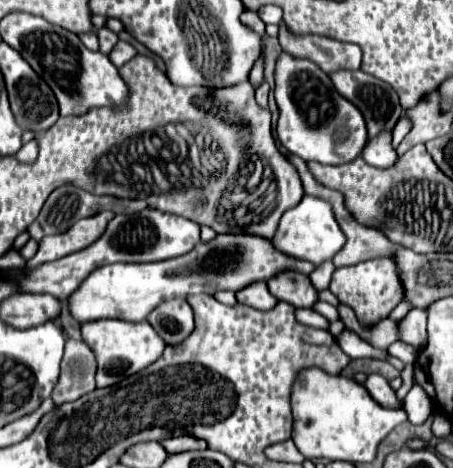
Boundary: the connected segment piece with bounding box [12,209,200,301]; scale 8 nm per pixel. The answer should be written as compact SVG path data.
M144 209L140 213L132 215L116 215L102 237L94 241L90 247L76 251L68 257L62 257L58 261L52 261L48 265L40 265L36 269L26 269L26 275L22 277L12 277L14 281L20 283L20 291L26 293L50 293L60 301L66 301L78 287L80 283L98 267L108 265L108 263L148 263L148 261L162 261L170 257L184 255L194 249L194 245L200 241L200 225L178 217L170 213L162 213L156 209Z

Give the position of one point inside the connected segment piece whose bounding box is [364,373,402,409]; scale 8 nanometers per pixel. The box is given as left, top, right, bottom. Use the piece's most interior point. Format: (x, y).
(377, 386)

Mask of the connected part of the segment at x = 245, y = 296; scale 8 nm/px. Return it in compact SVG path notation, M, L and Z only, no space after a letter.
M252 283L248 287L244 287L242 291L236 293L238 303L242 305L250 305L258 311L270 311L278 305L278 299L268 291L266 283Z

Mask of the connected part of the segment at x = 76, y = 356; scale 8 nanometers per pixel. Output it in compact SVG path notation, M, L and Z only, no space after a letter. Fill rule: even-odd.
M66 341L66 353L62 359L60 381L52 391L56 405L76 401L96 387L96 357L82 341Z

